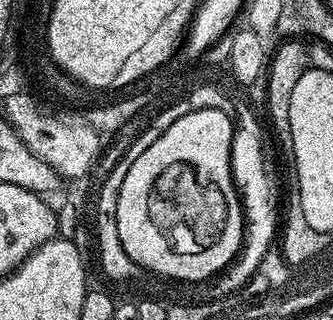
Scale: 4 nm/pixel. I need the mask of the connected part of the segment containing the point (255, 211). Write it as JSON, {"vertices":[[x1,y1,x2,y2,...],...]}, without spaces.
{"vertices":[[239,130,237,133,233,133,232,136,232,181,235,182,237,191,242,199,242,206,245,211,247,211,246,214,246,237,243,239,242,242,242,249,238,255,238,257,215,279,216,282,216,294,220,296,227,296,227,295,235,295,237,291,241,289,245,285,246,282,248,282,249,278,252,277,252,274,255,272,255,270,259,266,259,262,263,258,263,254,266,253,269,247,273,245,274,240,272,240,272,237,277,237,278,234,278,218,276,222,276,202,274,199,272,199,272,182,270,179,268,179,268,170,266,167,264,167,264,164,266,164,266,154,256,154,256,138,252,138,252,130]]}

